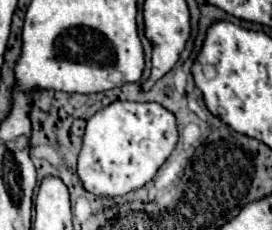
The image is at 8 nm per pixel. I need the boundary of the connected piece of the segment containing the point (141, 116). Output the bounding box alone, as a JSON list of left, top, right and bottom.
[78,102,178,196]

